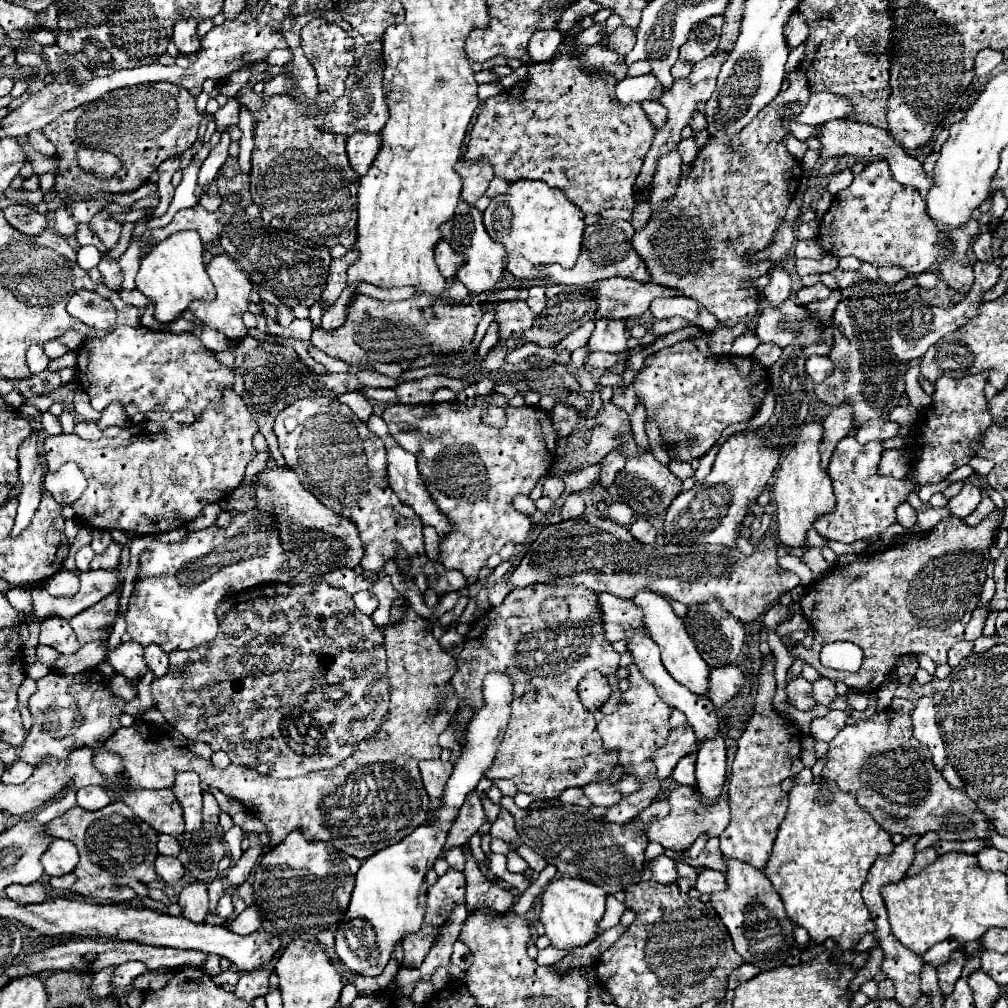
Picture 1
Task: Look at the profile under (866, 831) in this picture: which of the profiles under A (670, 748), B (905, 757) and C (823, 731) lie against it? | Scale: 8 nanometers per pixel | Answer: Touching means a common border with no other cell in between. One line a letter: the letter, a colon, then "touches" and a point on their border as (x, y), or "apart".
A: apart
B: touches (863, 807)
C: apart

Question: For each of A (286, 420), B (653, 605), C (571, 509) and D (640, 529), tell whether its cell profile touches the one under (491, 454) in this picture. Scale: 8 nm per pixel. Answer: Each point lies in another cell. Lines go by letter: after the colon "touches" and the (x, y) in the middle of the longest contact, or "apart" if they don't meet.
A: touches (455, 569)
B: apart
C: apart
D: apart

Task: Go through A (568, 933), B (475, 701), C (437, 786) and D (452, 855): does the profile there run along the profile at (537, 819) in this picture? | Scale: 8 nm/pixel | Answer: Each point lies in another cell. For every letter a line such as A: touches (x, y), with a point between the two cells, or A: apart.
A: touches (584, 880)
B: touches (545, 798)
C: apart
D: apart

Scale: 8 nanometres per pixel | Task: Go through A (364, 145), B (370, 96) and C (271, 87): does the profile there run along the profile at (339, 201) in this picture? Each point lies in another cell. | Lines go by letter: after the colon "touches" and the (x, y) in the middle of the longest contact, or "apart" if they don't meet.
A: touches (348, 158)
B: touches (327, 130)
C: touches (274, 94)

